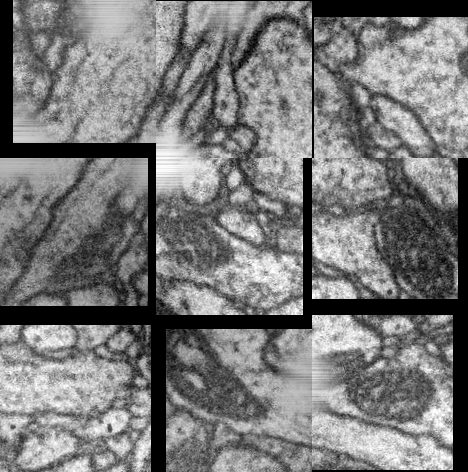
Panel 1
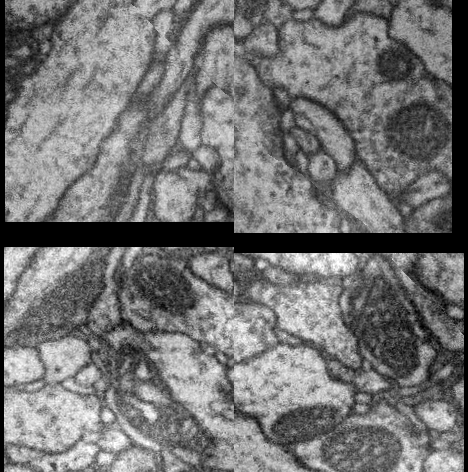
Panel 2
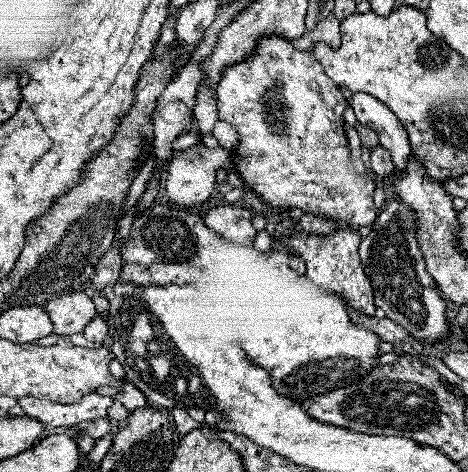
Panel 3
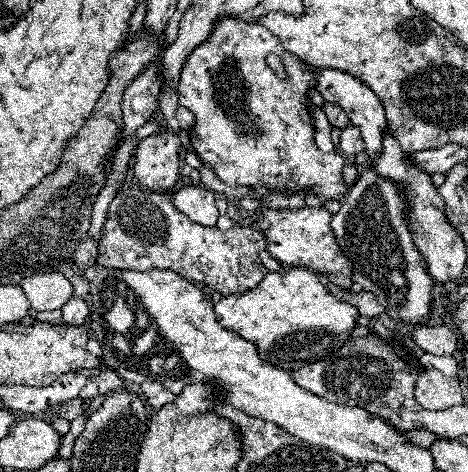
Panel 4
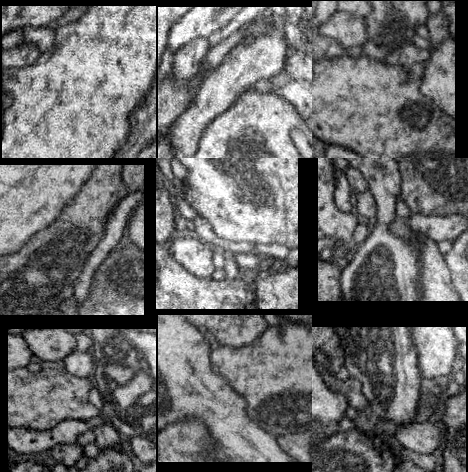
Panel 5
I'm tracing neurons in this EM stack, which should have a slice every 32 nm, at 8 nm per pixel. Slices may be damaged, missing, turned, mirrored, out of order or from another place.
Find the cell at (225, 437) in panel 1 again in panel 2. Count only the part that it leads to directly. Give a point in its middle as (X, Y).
(172, 467)

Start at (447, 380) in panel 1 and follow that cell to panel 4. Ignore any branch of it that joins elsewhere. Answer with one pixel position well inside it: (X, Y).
(368, 373)

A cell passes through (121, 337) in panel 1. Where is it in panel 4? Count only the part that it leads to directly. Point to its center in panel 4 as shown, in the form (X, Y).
(76, 311)

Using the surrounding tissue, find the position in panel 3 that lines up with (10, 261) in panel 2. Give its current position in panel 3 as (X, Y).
(21, 209)

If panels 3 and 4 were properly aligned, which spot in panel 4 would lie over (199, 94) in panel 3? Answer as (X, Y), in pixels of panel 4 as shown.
(164, 82)

